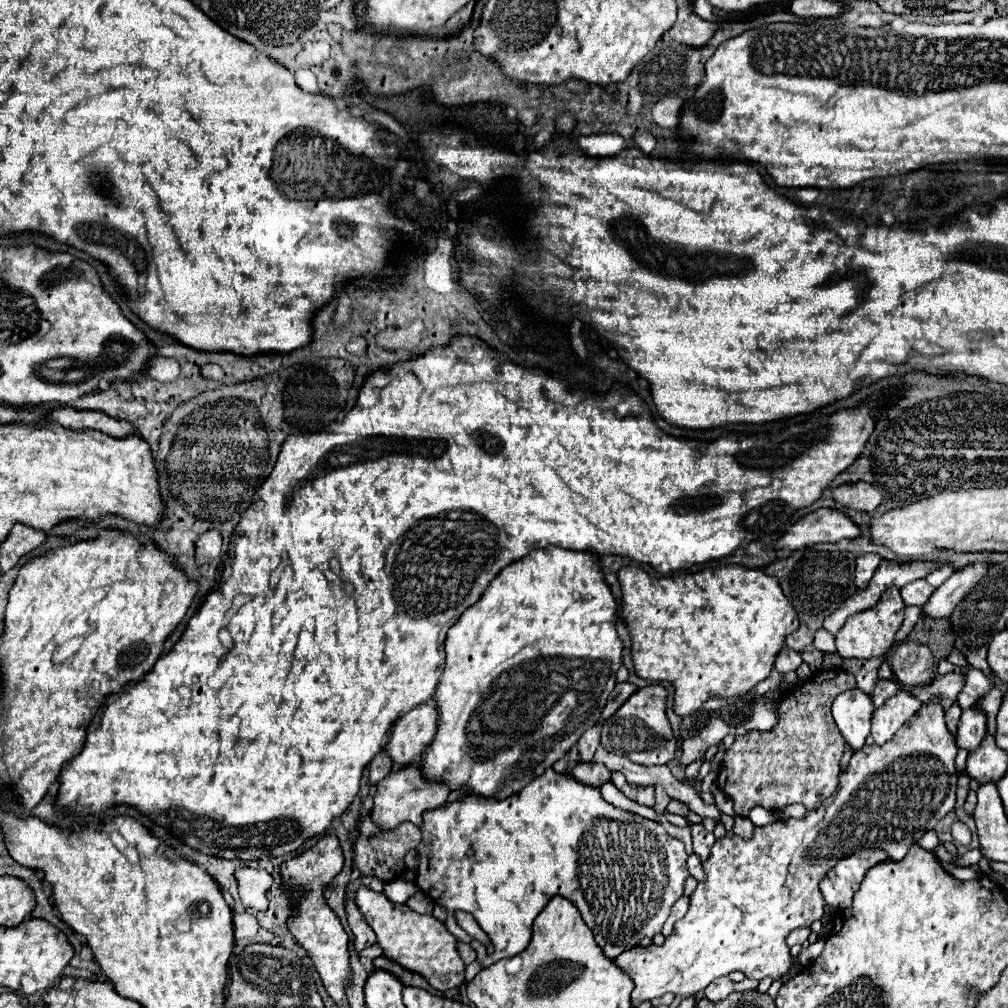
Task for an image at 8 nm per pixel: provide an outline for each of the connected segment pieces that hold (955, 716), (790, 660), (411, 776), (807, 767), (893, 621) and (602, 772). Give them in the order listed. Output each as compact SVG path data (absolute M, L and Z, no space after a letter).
M952 705L950 709L946 709L946 725L948 725L948 731L956 735L956 729L958 729L958 721L960 721L960 705Z
M784 647L784 649L778 653L778 657L776 657L776 665L774 665L774 669L780 671L780 673L788 673L788 671L796 671L800 665L802 665L802 657L800 657L800 653L794 651L794 649Z
M420 765L392 771L378 783L378 793L374 797L374 807L372 807L372 821L382 829L394 829L404 821L412 821L414 825L420 825L422 813L442 805L448 799L448 795L450 795L450 789L444 787L442 781L432 781L424 777Z
M818 671L782 695L774 729L764 733L748 731L744 737L736 737L718 775L718 787L734 801L736 815L746 817L756 805L780 809L790 803L802 803L806 809L814 809L836 789L844 737L836 729L830 707L840 693L854 687L856 681L846 671Z
M888 587L874 607L852 615L844 623L844 627L836 633L836 651L842 657L856 657L856 659L870 659L870 657L886 655L894 643L894 637L896 637L900 625L902 625L904 609L906 609L906 605L900 597L900 589Z
M578 763L572 769L572 777L578 779L580 783L588 783L594 787L600 787L602 783L610 781L610 771L602 763Z

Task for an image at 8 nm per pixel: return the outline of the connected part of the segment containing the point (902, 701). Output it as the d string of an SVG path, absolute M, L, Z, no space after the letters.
M900 689L882 707L872 713L872 737L878 745L884 745L894 737L894 733L920 709L920 701L912 693Z

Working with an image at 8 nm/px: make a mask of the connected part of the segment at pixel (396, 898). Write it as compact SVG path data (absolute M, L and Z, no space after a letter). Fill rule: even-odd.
M396 879L396 881L390 881L386 883L384 887L384 895L394 901L394 903L406 903L414 893L418 891L418 887L414 883L408 883L408 881L402 881L402 879Z

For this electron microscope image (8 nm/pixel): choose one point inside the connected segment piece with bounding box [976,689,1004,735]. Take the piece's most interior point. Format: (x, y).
(991, 703)

